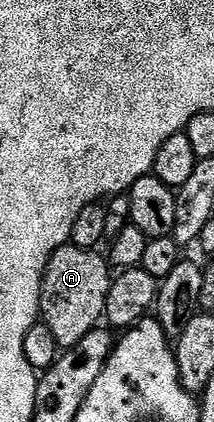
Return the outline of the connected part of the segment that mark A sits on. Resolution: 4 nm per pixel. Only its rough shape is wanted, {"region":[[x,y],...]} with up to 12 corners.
{"region":[[60,245],[37,311],[60,349],[104,322],[113,268]]}

